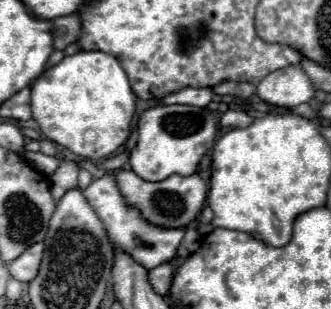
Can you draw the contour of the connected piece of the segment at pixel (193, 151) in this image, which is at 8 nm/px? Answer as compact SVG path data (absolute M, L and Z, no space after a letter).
M158 104L140 114L138 120L138 142L130 152L132 170L150 182L164 180L172 174L190 176L196 174L200 158L214 146L218 132L216 114L208 108L180 106L180 104Z

